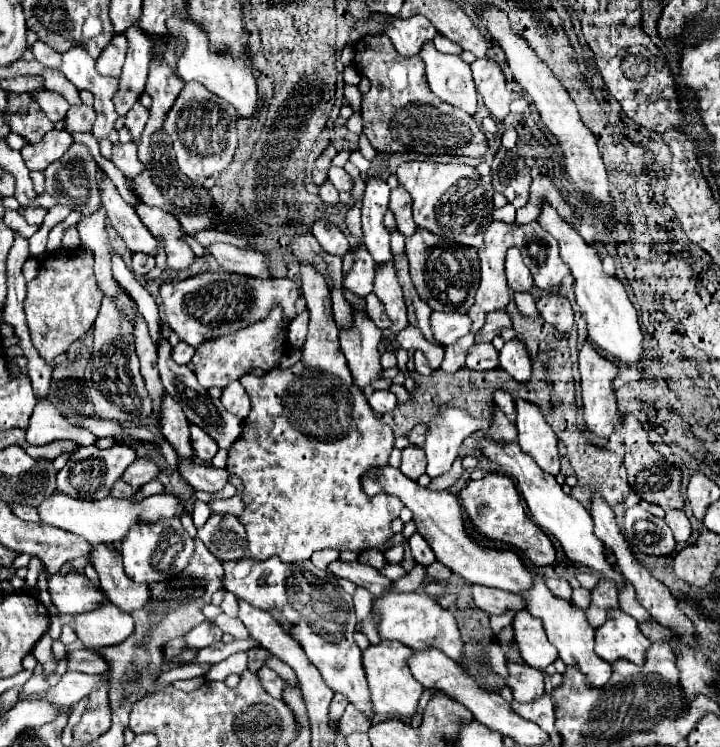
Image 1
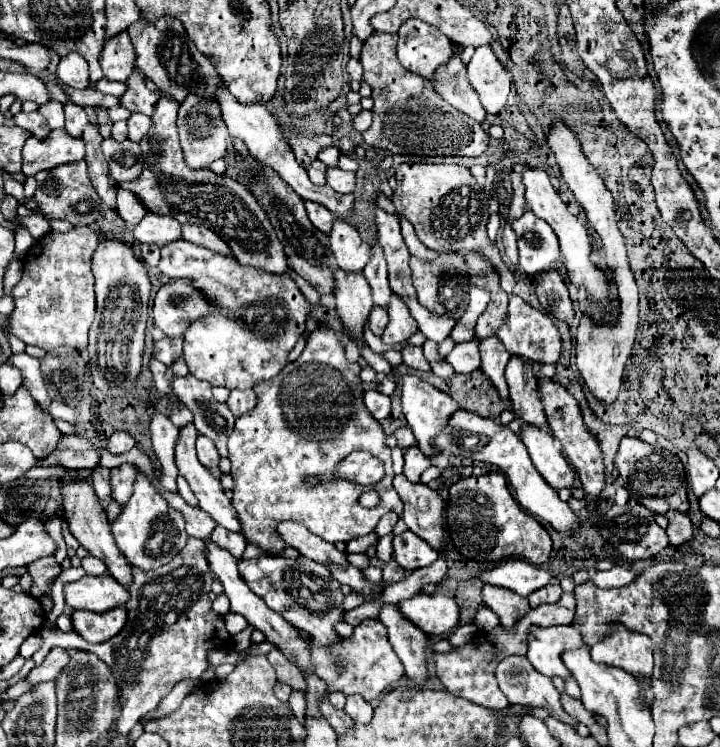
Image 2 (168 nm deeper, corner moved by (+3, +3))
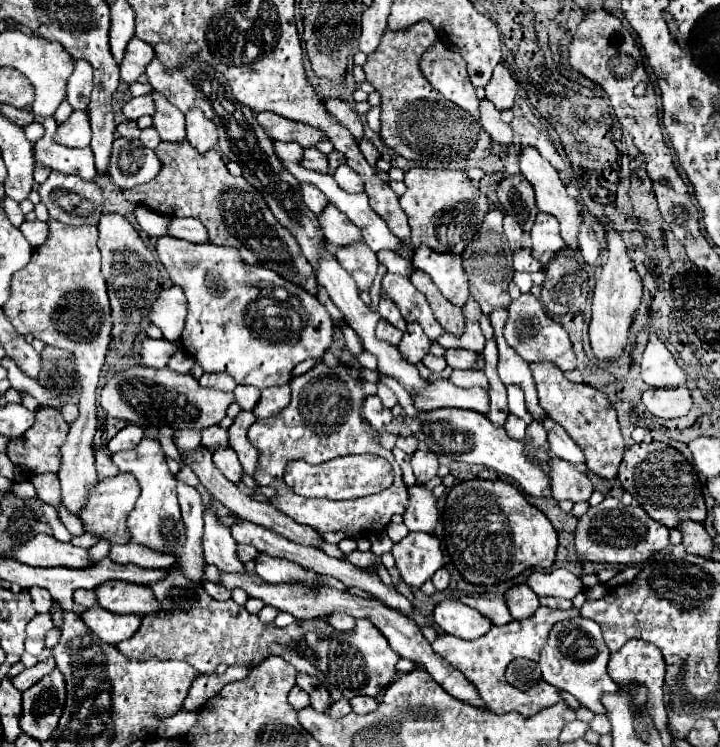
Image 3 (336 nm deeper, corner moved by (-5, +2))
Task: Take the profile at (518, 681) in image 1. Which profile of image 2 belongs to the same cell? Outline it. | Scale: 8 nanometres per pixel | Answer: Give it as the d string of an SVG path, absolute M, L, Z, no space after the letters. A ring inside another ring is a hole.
M507 656L497 666L497 682L509 704L539 706L545 708L557 720L575 724L577 720L567 716L559 702L559 692L551 680L539 674L525 656Z

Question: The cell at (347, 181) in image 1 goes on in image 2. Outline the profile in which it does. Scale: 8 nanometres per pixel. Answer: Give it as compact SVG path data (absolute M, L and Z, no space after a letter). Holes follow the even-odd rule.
M327 168L327 184L335 190L335 192L353 192L355 188L355 174L353 172L345 172L341 168Z

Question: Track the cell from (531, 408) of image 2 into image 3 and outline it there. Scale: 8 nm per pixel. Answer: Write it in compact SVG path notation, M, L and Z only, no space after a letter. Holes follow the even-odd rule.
M545 419L543 421L543 427L547 429L547 435L549 435L549 451L559 457L559 459L565 459L573 465L583 465L585 463L585 455L583 451L579 449L579 445L563 431L561 425L557 425L553 419Z

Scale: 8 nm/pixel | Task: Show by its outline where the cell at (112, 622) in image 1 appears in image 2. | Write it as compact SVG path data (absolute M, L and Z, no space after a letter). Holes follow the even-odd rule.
M125 608L107 610L103 614L95 614L89 610L75 610L71 620L73 620L73 630L79 636L83 636L91 644L99 644L107 642L109 638L119 634L119 630L123 630L127 622L127 612Z

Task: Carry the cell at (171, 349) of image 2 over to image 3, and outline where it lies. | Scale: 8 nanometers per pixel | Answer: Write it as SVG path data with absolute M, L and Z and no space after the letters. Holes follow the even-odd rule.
M143 339L141 341L141 363L147 367L165 367L173 355L175 345L167 339Z

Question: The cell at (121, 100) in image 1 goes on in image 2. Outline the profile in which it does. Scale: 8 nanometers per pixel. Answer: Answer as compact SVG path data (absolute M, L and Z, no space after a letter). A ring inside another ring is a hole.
M135 68L131 72L131 76L127 78L127 92L121 94L121 106L127 108L129 112L143 112L147 116L153 114L153 108L159 100L159 92L151 92L145 86L145 74L143 70Z

